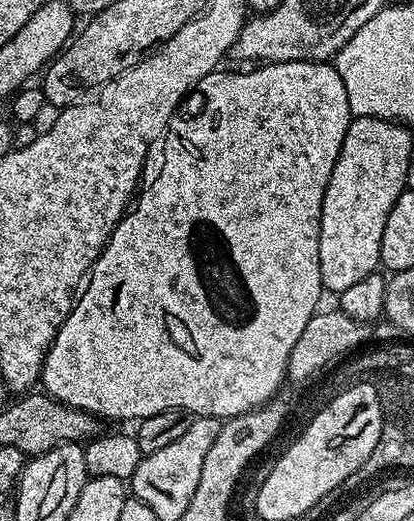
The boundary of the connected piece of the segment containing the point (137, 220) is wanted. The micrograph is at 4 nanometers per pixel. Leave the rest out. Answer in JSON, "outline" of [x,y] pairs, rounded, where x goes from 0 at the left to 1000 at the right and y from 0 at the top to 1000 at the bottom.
{"outline":[[[659,117],[601,132],[609,132],[601,140],[539,140],[539,136],[524,136],[498,144],[469,165],[464,177],[437,194],[432,209],[415,219],[406,232],[406,246],[391,265],[396,311],[389,313],[386,326],[377,332],[377,342],[357,357],[350,353],[336,365],[324,392],[302,407],[300,415],[290,418],[290,424],[275,436],[275,443],[251,468],[251,478],[242,486],[239,497],[222,509],[222,520],[208,534],[208,545],[200,549],[198,560],[181,572],[169,605],[150,620],[150,628],[111,681],[106,708],[97,714],[97,731],[101,733],[104,752],[135,770],[145,770],[155,777],[167,777],[181,785],[208,789],[234,804],[263,800],[271,808],[333,812],[348,800],[382,797],[382,789],[401,789],[403,785],[447,785],[452,793],[461,793],[473,800],[548,804],[650,775],[664,764],[657,760],[674,750],[676,737],[691,731],[700,674],[710,674],[710,658],[720,658],[720,649],[729,643],[729,633],[737,631],[739,620],[749,620],[754,607],[775,591],[773,562],[778,564],[783,545],[778,543],[773,507],[768,505],[768,466],[773,464],[778,382],[787,374],[787,359],[797,351],[797,336],[807,328],[807,313],[816,313],[816,290],[826,290],[826,267],[836,267],[836,251],[855,226],[845,213],[845,190],[836,190],[836,167],[826,167],[826,144],[816,144],[809,123],[778,117]]]}

